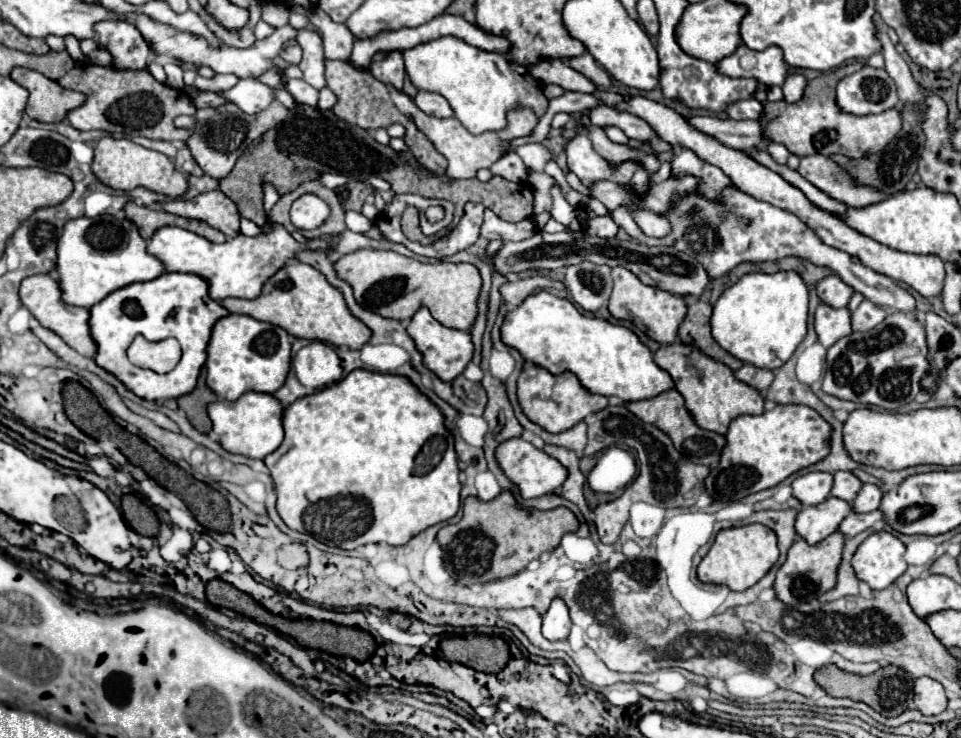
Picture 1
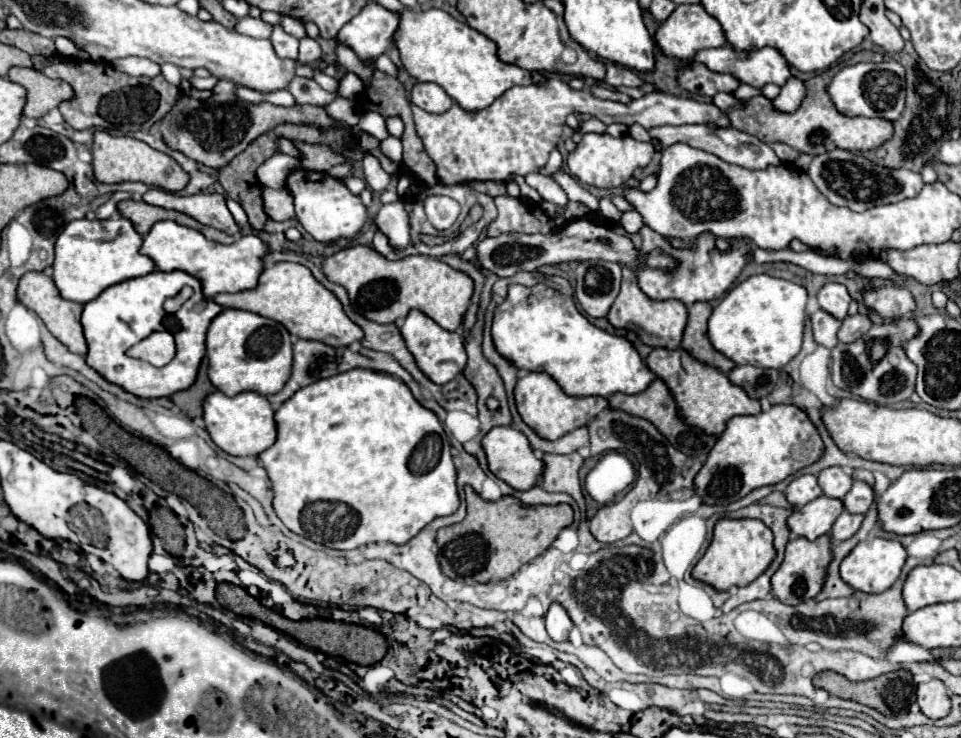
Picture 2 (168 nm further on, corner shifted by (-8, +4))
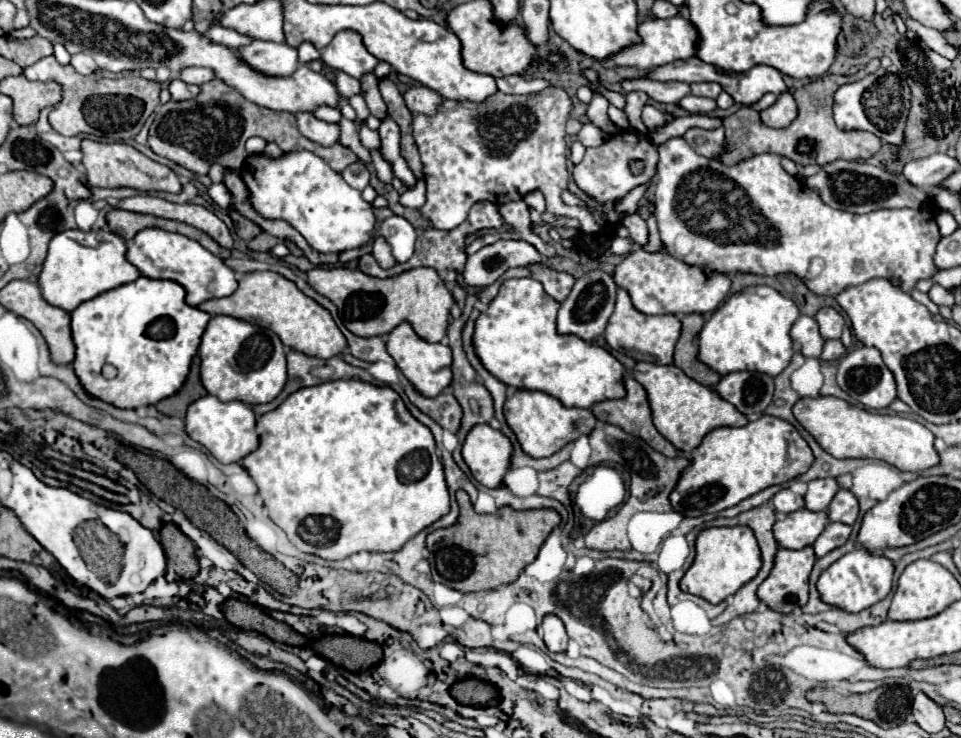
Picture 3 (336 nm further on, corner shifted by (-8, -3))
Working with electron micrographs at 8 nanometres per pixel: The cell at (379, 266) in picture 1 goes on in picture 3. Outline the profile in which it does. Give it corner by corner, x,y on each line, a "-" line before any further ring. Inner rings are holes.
312,268
306,282
338,308
344,326
356,336
382,336
402,322
410,322
414,332
426,342
442,342
450,320
454,296
444,286
434,268
412,268
400,276
376,280
350,268

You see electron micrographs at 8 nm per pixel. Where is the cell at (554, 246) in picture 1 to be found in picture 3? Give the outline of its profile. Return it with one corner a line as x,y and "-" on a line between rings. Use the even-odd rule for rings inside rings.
498,240
470,254
462,272
468,286
484,288
494,284
508,268
540,262
542,256
524,240

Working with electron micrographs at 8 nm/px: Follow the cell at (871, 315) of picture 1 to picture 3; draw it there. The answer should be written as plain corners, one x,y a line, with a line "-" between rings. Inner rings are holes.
826,340
824,342
824,348
822,348
822,354
820,354
820,362
832,362
832,360
838,360
846,354
846,348
842,346
840,340

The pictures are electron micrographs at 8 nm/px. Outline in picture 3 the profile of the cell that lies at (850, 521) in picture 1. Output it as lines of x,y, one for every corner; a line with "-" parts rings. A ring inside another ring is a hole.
828,522
824,532
816,538
816,542
812,544
816,558
822,558
824,554
828,554
832,548
838,548
840,544
844,544
844,540
848,540
852,528
846,524
836,524
836,522

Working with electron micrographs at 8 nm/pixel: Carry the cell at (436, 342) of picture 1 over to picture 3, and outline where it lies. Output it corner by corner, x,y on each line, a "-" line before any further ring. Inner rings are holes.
408,322
396,326
388,334
386,350
394,358
396,366
402,370
402,374
410,380
410,384
426,398
438,396
452,380
452,350
442,342
430,344
426,340
420,340
416,336
416,332
412,332
412,326

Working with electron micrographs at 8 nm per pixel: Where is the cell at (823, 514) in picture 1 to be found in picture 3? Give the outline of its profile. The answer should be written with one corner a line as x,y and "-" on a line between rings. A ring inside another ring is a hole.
806,508
790,512
784,520
774,524
774,538
778,546
800,550
804,546
814,544
816,536
826,528
828,514
826,512
808,512

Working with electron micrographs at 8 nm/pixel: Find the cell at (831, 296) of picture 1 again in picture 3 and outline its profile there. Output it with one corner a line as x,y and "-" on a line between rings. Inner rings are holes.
822,308
816,314
816,322
820,326
820,334
822,338
830,340
830,338
840,338
842,328
844,328
844,318
840,316
840,312
836,312
834,308

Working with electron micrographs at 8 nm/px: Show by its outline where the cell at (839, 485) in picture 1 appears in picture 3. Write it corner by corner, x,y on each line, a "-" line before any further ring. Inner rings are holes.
834,478
810,480
808,492
804,494
804,508
812,512
824,512
836,492
838,492
838,484

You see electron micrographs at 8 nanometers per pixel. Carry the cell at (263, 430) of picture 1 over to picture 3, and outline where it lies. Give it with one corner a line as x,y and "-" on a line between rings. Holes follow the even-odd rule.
210,394
192,402
184,418
186,434
198,444
202,444
222,464
240,462
248,452
254,452
258,448
258,436
254,426
256,416
244,402
222,402

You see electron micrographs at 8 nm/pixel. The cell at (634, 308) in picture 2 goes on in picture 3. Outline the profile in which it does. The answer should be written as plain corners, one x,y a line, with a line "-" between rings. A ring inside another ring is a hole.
618,290
616,308
614,308
614,314
610,316
606,332
604,332
604,338
610,344
610,348
614,348
614,350
624,348
624,350
640,352
640,354
650,354
650,356
658,358
660,364
672,364
672,354
674,354
678,336
680,336
680,320
676,316
672,316
672,314
646,316
632,306
628,292

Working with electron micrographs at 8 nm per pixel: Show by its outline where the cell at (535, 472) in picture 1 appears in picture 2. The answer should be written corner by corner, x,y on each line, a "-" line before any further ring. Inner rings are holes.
496,427
484,437
482,445
484,445
484,451
488,455
490,471
496,477
504,479
510,487
514,487
518,491
528,491
528,489
536,487
536,483
542,479
546,463
534,455
534,449
530,447
528,437
522,431
512,429
512,427

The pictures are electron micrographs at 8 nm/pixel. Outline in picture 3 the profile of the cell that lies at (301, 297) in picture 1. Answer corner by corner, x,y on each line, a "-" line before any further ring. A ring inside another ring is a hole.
276,272
244,274
238,280
238,288
234,294
224,296
224,298
206,300
206,302
198,304
196,308
202,312
208,312
210,316
224,314
224,316
246,320
260,328
268,328
274,334
278,334
278,338
282,340
284,346
298,350
306,356
332,358
332,356
338,356
346,348
346,340
344,340
342,332
338,330
338,326
334,324
330,312
326,308
322,308
320,304
316,304
306,294
302,294
294,282
286,280
284,276
280,276

